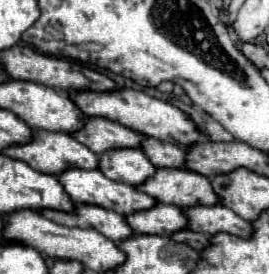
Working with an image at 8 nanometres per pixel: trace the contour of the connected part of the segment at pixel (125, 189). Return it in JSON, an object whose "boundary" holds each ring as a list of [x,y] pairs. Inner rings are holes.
{"boundary":[[[63,171],[59,183],[67,187],[67,195],[75,203],[89,203],[111,209],[121,215],[143,211],[155,205],[155,199],[135,187],[107,179],[101,171]]]}

